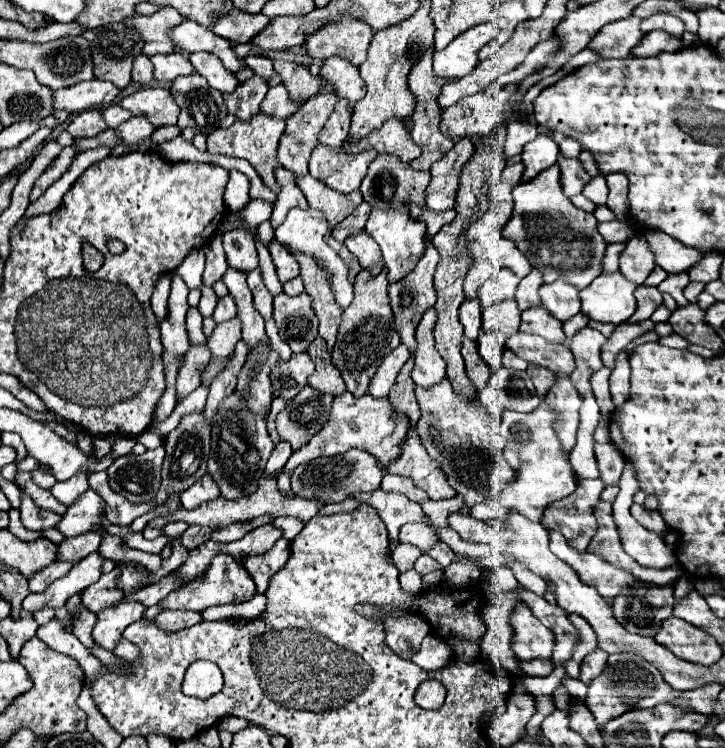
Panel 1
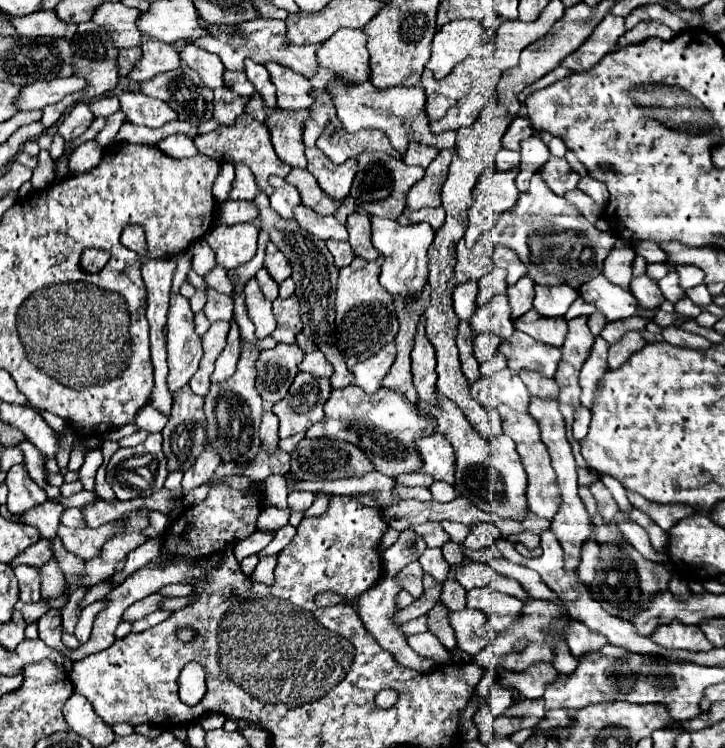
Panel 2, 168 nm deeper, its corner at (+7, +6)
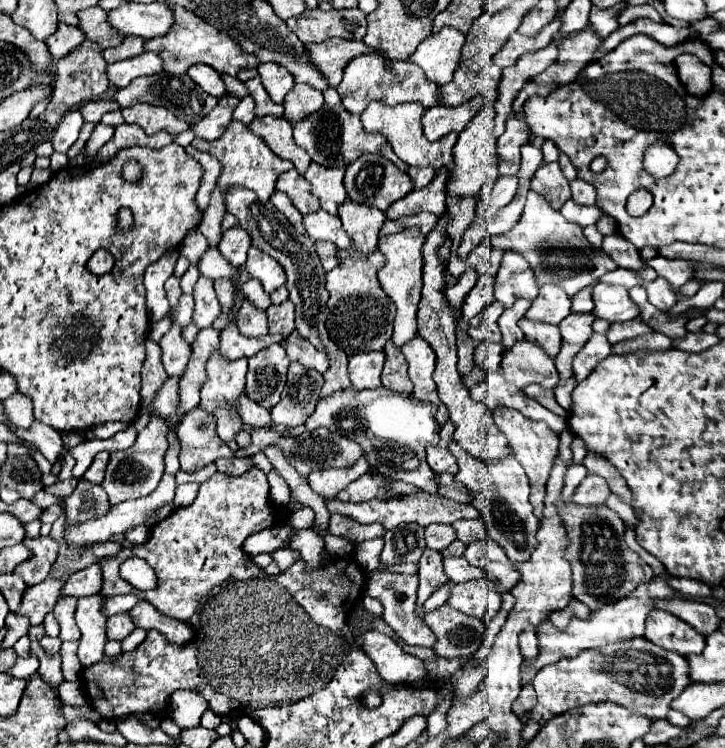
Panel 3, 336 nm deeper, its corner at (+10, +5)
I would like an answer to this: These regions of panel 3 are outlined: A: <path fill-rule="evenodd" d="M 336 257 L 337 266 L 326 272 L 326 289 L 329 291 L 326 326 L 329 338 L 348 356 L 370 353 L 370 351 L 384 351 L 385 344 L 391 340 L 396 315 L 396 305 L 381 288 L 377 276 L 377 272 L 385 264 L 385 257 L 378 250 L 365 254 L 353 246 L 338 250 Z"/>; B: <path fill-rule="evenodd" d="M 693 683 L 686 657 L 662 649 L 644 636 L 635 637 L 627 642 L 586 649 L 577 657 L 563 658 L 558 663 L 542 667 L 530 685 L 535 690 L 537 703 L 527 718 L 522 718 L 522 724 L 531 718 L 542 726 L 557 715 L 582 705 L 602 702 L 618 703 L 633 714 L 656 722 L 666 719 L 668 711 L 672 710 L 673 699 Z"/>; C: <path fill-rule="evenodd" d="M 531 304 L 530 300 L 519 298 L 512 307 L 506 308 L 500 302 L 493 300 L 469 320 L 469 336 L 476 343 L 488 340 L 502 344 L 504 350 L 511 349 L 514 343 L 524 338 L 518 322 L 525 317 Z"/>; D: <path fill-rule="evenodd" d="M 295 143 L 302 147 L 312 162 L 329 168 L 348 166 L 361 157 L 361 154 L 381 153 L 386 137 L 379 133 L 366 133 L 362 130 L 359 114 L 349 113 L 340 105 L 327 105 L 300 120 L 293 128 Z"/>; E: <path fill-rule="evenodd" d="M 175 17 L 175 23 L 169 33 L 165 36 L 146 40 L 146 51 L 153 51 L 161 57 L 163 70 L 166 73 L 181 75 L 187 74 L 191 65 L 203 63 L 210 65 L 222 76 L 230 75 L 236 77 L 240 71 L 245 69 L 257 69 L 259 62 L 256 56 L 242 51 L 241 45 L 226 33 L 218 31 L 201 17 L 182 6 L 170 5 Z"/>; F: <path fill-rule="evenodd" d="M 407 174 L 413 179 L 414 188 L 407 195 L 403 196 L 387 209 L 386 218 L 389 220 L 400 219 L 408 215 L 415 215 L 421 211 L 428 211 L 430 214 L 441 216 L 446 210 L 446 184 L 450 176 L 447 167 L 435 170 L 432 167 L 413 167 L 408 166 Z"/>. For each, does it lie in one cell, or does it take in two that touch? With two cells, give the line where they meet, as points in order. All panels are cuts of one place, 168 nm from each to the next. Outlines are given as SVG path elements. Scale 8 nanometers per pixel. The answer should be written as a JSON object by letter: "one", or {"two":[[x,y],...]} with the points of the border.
{"A":"one","B":"one","C":{"two":[[505,307],[497,320],[502,343]]},"D":"one","E":"one","F":{"two":[[436,170],[426,185],[419,189],[414,189]]}}

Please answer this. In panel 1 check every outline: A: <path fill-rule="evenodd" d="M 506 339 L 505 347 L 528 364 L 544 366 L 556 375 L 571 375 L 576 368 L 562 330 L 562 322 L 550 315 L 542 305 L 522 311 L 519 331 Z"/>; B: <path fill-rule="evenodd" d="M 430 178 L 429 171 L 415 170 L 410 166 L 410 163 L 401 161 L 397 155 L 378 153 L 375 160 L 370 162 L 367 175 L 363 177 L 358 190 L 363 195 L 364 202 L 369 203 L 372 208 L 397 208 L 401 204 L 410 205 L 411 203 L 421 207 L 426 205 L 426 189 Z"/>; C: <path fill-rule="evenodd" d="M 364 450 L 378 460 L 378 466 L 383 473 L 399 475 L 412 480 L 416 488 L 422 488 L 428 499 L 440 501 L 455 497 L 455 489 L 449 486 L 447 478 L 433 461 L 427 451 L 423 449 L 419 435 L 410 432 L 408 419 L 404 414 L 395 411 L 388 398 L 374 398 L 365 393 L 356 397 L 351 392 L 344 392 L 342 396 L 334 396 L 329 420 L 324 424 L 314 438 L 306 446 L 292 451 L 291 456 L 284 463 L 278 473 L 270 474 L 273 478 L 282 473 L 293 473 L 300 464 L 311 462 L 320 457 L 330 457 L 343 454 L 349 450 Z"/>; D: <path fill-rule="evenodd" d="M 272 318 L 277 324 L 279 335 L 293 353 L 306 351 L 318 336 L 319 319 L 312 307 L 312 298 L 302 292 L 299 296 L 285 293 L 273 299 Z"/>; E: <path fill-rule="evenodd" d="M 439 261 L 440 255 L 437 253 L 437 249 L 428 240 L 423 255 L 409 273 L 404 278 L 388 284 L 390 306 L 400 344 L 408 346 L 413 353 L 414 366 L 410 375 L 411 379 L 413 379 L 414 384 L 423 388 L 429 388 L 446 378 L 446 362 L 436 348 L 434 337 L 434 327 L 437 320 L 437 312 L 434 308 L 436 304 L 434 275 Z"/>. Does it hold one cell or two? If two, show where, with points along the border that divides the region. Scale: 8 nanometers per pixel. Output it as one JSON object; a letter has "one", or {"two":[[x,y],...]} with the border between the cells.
{"A":{"two":[[520,330],[538,334],[552,342],[566,343]]},"B":"one","C":{"two":[[409,431],[399,444],[399,452],[393,459],[387,463],[378,462]]},"D":"one","E":{"two":[[433,307],[429,307],[422,314],[414,330],[416,344],[413,353]]}}

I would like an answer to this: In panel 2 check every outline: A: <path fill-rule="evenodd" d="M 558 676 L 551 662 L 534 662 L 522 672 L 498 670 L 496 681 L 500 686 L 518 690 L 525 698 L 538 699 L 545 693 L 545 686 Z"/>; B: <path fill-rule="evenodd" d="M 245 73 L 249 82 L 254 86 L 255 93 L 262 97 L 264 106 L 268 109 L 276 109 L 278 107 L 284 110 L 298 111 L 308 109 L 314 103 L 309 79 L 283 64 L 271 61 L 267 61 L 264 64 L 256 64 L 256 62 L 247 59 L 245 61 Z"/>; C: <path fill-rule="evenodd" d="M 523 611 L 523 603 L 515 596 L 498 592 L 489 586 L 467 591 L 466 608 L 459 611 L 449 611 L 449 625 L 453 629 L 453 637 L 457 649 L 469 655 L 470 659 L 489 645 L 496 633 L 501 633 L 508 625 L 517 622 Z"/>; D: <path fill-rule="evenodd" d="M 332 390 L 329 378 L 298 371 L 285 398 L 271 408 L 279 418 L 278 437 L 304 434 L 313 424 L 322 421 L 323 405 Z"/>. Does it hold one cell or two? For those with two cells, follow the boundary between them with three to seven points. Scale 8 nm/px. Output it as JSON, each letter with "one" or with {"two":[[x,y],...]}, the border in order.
{"A":"one","B":{"two":[[262,65],[269,73],[269,79],[275,88],[277,106]]},"C":{"two":[[466,607],[479,609],[485,615],[491,627],[497,632]]},"D":"one"}

